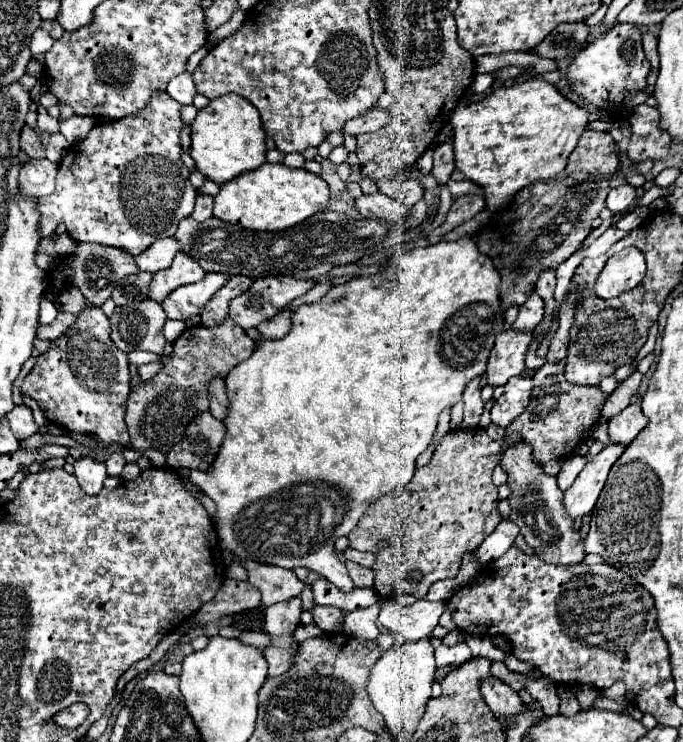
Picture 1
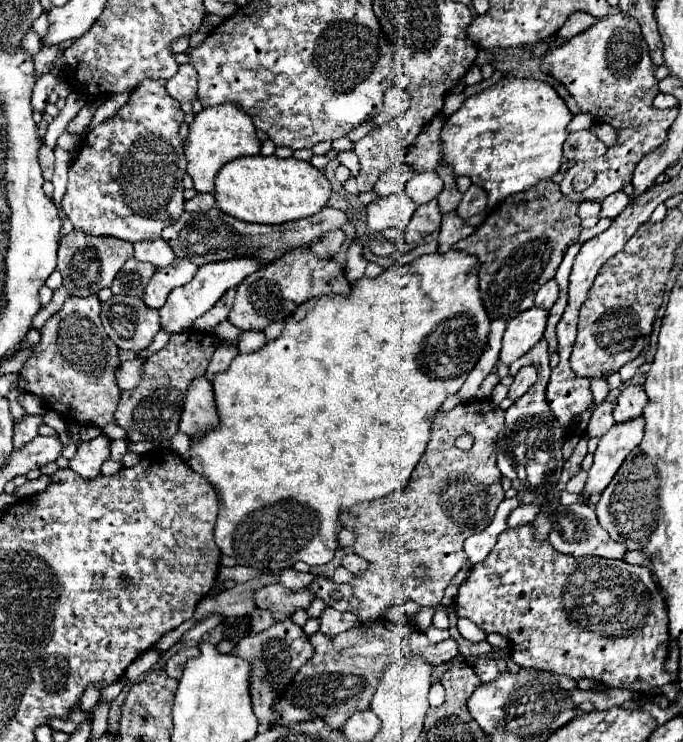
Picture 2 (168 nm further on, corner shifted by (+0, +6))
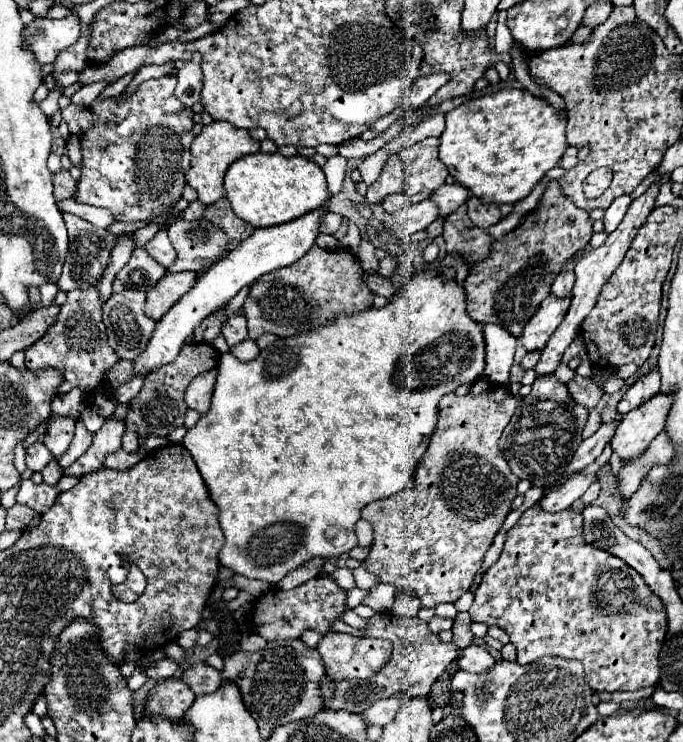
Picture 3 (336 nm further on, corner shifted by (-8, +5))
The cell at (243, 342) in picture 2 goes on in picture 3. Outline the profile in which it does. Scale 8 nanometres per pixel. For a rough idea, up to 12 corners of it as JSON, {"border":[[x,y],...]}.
{"border":[[253,339],[231,349],[239,361],[251,361],[259,355]]}

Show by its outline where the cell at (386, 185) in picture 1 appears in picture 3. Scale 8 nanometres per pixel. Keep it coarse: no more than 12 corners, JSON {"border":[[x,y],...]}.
{"border":[[459,183],[441,185],[431,197],[447,217],[465,205],[471,193]]}

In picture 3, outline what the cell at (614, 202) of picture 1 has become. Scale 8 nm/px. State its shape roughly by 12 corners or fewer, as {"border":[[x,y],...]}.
{"border":[[623,195],[611,203],[603,217],[605,233],[621,223],[631,197]]}

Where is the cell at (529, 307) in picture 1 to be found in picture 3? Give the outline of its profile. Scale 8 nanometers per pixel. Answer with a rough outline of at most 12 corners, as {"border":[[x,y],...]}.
{"border":[[563,271],[555,277],[551,293],[555,297],[571,295],[575,273]]}

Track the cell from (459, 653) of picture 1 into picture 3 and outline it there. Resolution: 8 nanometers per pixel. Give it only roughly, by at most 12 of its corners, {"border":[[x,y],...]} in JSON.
{"border":[[371,617],[393,655],[367,681],[323,683],[327,709],[363,713],[395,693],[423,697],[459,649],[419,617]]}

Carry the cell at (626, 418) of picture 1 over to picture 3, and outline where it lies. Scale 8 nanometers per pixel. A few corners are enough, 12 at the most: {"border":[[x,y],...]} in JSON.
{"border":[[657,371],[639,377],[619,401],[617,411],[633,411],[659,393]]}

